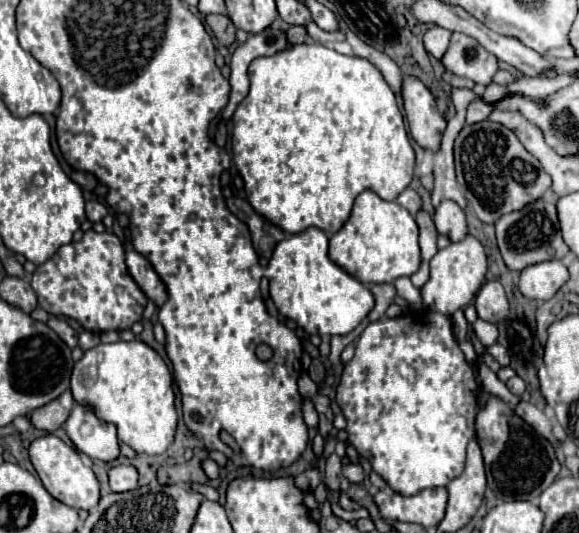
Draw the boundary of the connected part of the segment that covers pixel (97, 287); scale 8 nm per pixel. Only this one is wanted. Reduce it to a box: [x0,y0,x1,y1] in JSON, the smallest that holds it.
[31,230,147,332]

